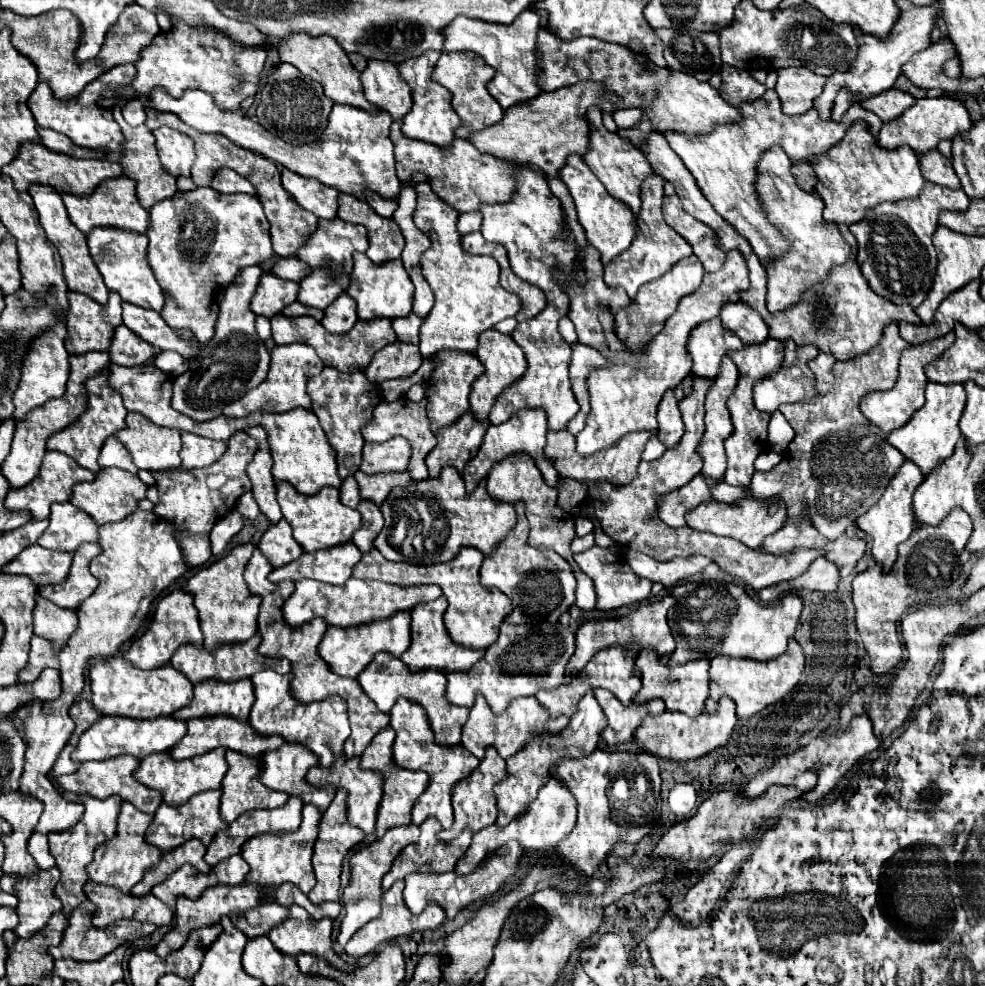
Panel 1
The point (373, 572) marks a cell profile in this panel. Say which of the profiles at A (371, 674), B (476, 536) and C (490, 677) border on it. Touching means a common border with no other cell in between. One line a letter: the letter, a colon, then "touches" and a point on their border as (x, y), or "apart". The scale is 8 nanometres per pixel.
A: apart
B: touches (426, 564)
C: touches (497, 637)

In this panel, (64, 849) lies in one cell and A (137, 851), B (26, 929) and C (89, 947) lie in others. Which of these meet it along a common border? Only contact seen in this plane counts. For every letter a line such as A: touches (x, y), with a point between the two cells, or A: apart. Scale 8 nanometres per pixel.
A: touches (105, 841)
B: touches (58, 897)
C: touches (77, 906)

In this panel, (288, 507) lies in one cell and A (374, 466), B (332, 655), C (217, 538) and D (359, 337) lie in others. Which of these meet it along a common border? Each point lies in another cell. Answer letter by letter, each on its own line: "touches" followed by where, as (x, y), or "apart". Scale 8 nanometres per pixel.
A: apart
B: apart
C: apart
D: apart

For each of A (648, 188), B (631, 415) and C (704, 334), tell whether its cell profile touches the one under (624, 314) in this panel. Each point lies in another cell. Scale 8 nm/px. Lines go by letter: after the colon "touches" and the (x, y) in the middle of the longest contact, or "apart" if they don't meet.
A: touches (662, 274)
B: touches (662, 324)
C: apart

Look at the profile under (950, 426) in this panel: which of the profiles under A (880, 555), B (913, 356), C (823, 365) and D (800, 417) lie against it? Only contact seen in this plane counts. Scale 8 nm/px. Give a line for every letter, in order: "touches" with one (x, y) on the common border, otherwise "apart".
A: touches (915, 464)
B: touches (914, 412)
C: apart
D: touches (895, 447)

